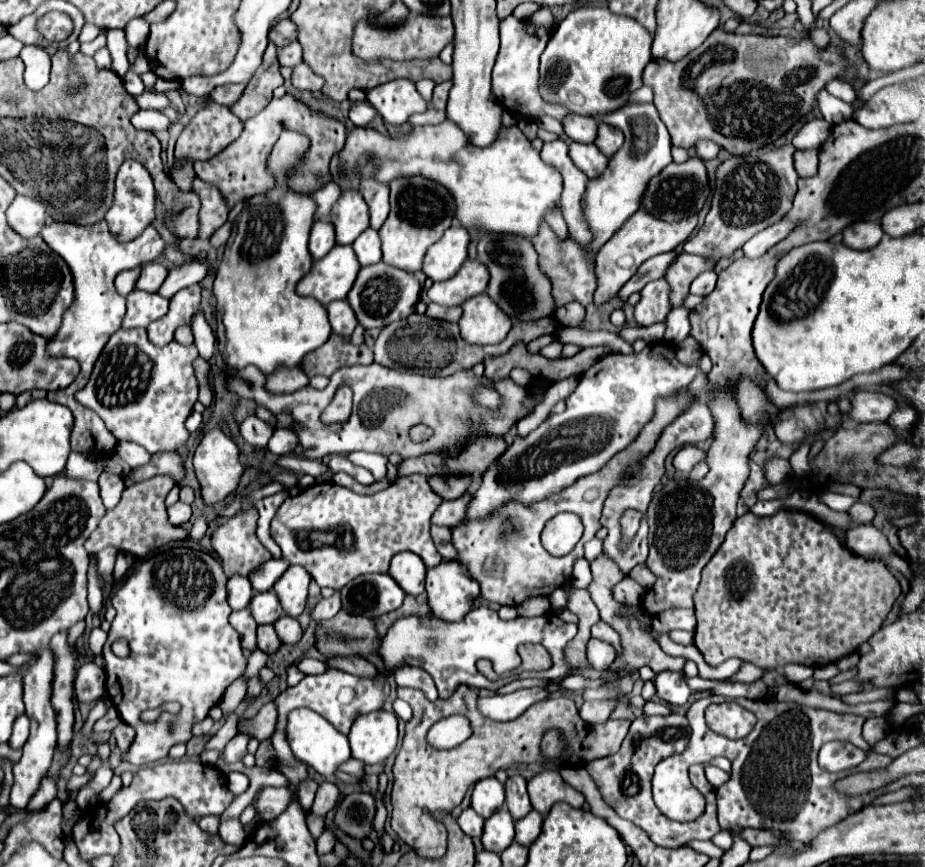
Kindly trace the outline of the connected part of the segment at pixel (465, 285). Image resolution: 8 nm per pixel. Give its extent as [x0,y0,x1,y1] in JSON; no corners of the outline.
[428,260,488,306]

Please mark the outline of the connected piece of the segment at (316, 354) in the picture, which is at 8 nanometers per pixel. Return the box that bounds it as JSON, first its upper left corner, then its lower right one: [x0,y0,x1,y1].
[300,336,372,378]

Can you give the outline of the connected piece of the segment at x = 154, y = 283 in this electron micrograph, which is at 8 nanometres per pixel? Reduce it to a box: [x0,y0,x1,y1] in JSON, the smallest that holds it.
[134,262,168,292]

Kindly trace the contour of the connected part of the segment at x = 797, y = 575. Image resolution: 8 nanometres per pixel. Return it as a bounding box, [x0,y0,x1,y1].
[694,510,900,670]

